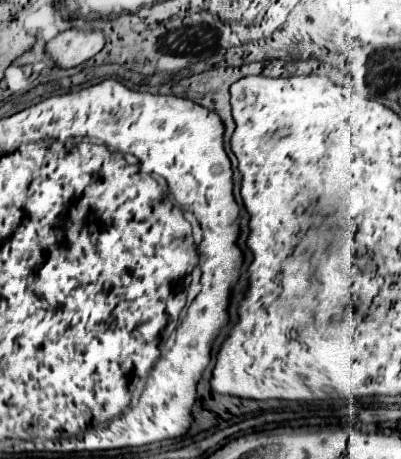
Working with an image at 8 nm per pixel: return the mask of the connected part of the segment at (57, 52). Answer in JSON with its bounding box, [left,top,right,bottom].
[46,28,106,68]

